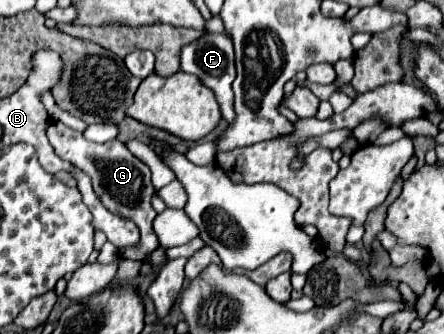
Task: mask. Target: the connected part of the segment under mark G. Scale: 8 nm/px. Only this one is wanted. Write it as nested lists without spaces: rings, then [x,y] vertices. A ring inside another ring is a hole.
[[[51,122],[47,128],[47,138],[59,158],[77,166],[77,170],[85,172],[91,178],[93,190],[107,210],[111,210],[123,218],[129,218],[139,226],[141,240],[137,246],[131,248],[133,256],[123,256],[123,258],[145,260],[145,256],[157,248],[157,236],[151,226],[153,218],[157,216],[157,212],[151,208],[151,196],[155,194],[155,190],[151,186],[151,172],[149,172],[147,164],[143,164],[139,158],[135,158],[123,142],[109,140],[105,144],[95,144],[95,142],[89,142],[81,132],[75,132],[69,126],[65,126],[63,122]]]

